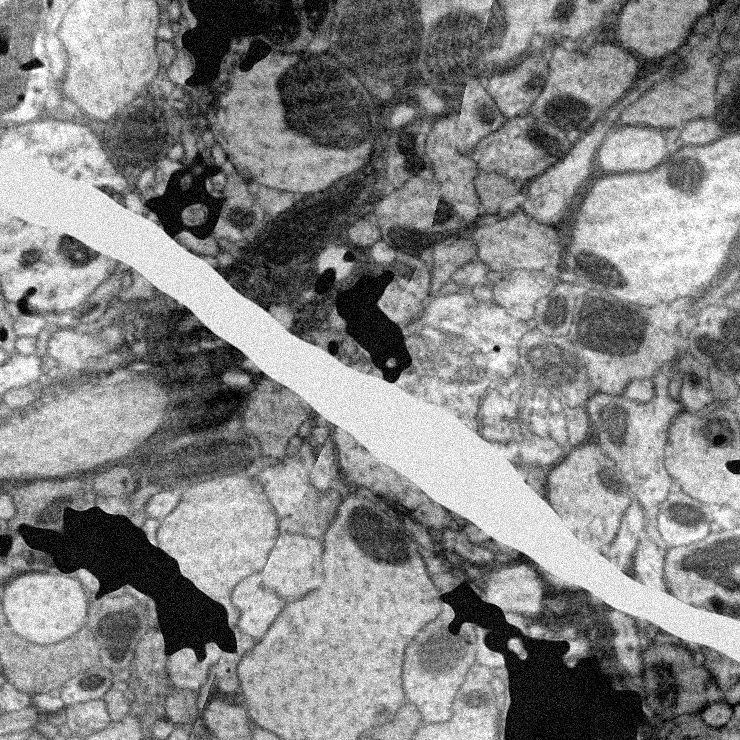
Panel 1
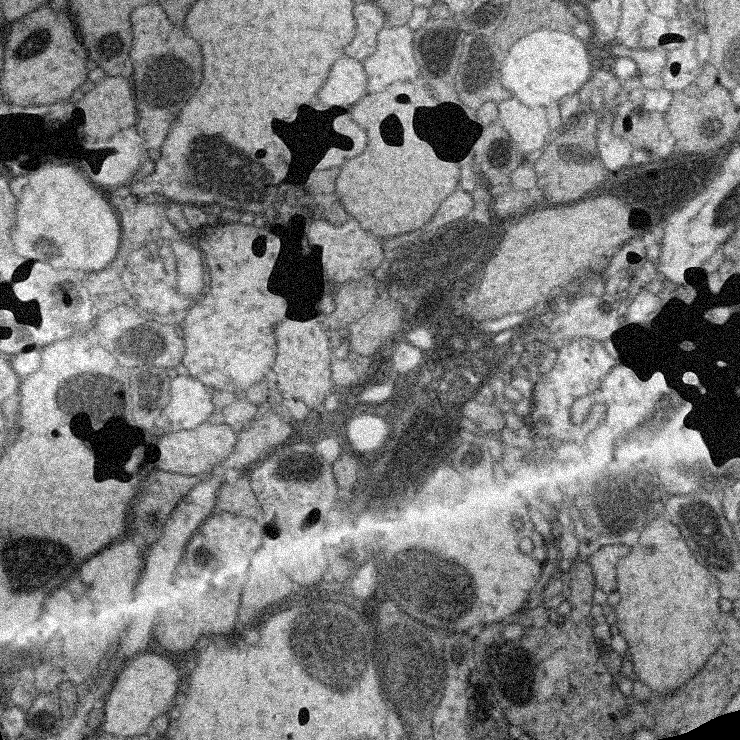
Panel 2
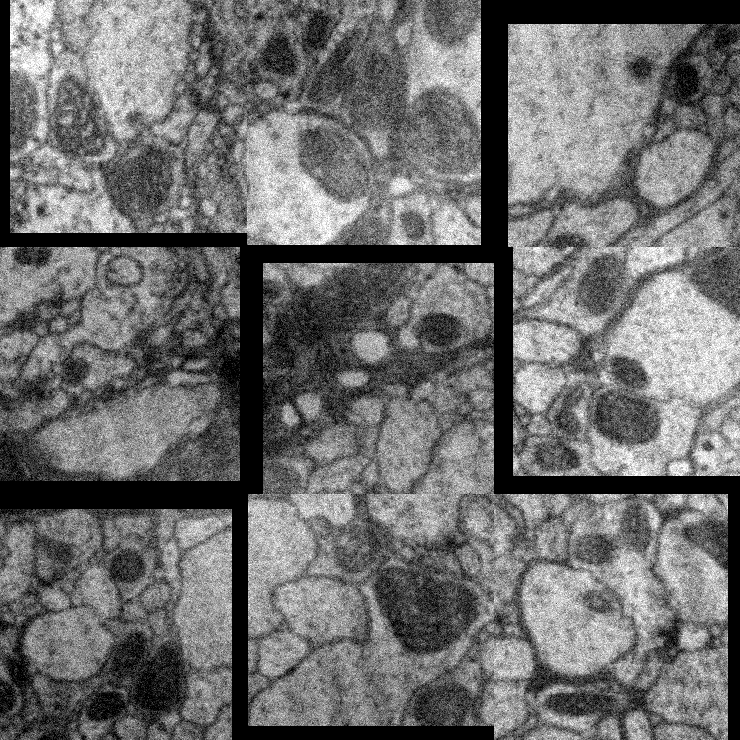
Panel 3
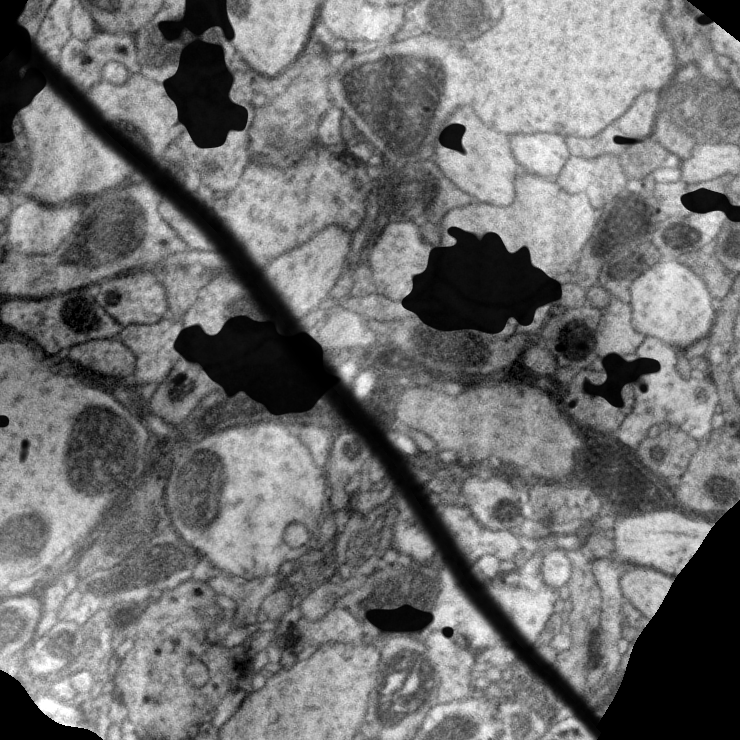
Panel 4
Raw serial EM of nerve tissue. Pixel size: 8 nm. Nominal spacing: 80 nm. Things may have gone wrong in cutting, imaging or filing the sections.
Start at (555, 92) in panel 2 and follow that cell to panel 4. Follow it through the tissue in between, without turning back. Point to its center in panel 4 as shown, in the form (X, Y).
(668, 299)

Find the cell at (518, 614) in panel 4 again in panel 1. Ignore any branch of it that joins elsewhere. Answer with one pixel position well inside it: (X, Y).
(49, 253)

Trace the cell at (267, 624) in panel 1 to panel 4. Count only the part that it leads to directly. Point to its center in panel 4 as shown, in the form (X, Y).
(544, 153)

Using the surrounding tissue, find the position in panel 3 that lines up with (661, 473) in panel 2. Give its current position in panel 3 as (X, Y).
(101, 182)

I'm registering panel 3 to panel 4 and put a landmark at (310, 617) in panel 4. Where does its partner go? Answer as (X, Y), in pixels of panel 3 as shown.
(197, 127)

